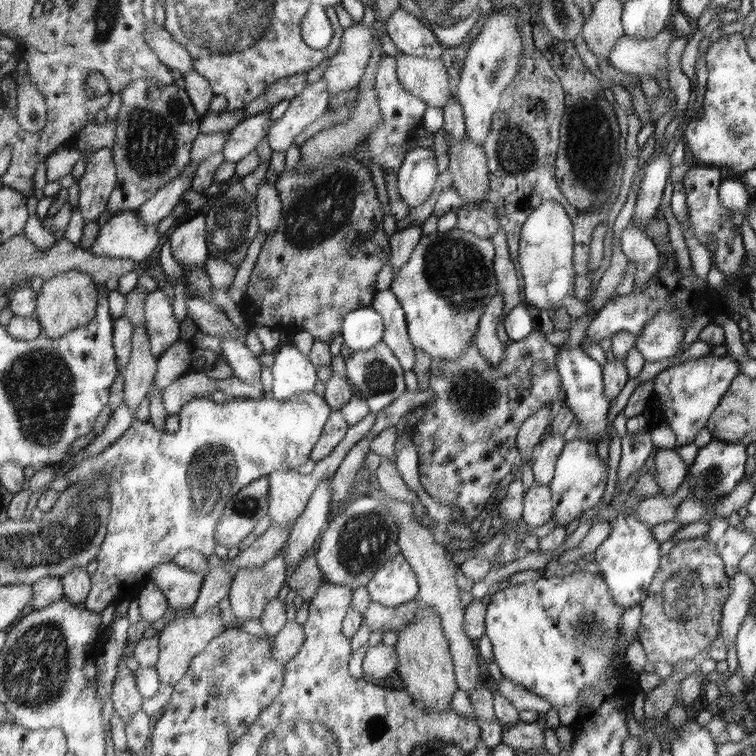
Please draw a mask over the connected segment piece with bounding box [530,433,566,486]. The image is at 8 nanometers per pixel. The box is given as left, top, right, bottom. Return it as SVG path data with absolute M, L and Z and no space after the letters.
M550 433L537 447L530 466L534 473L534 482L537 482L538 485L550 485L550 481L554 477L556 462L565 444L564 438L560 433L556 435Z

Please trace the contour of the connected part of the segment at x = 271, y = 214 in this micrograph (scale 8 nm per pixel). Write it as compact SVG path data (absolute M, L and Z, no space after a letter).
M271 175L260 185L255 203L260 230L267 236L272 235L278 229L281 219L281 200Z

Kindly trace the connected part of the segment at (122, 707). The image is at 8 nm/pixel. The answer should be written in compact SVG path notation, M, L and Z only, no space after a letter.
M128 667L118 668L113 682L113 691L110 693L114 711L126 723L129 718L142 708L142 697L137 680Z

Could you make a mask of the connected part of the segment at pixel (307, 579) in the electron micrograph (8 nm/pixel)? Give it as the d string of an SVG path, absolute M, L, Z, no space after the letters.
M312 552L304 556L300 565L292 571L292 576L288 580L288 586L309 602L317 593L322 578L322 572L318 568L315 555Z

